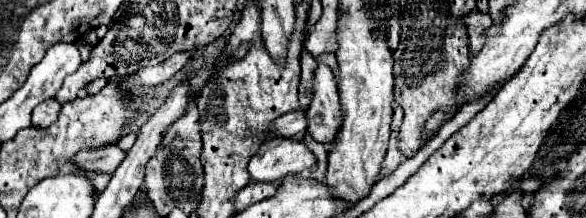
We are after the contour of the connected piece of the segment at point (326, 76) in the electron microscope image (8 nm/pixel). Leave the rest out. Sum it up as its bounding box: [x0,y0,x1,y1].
[306,62,340,142]

